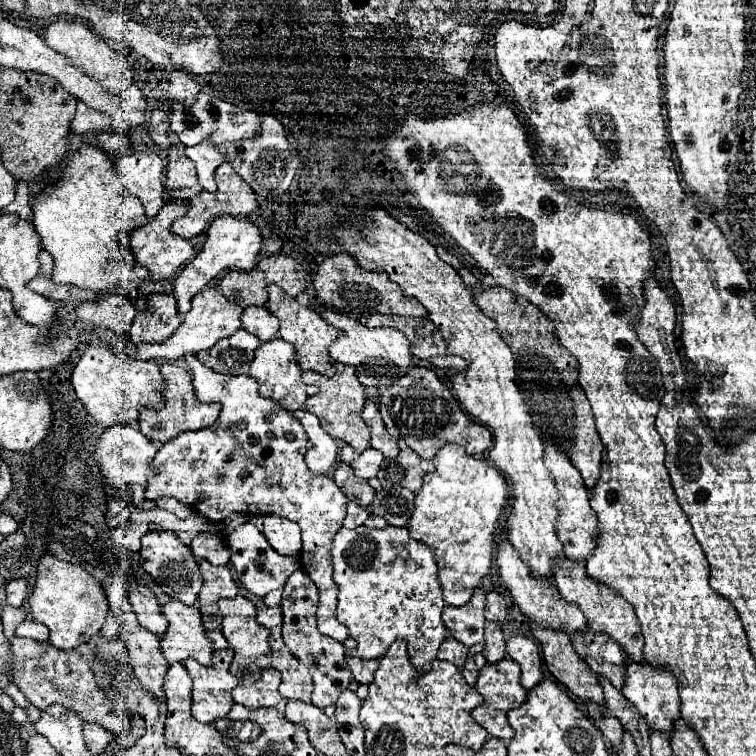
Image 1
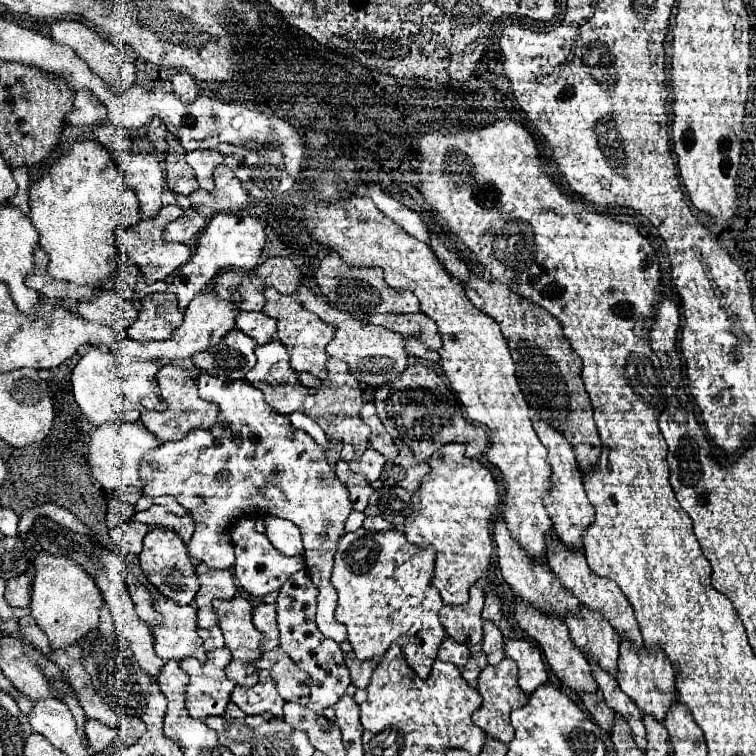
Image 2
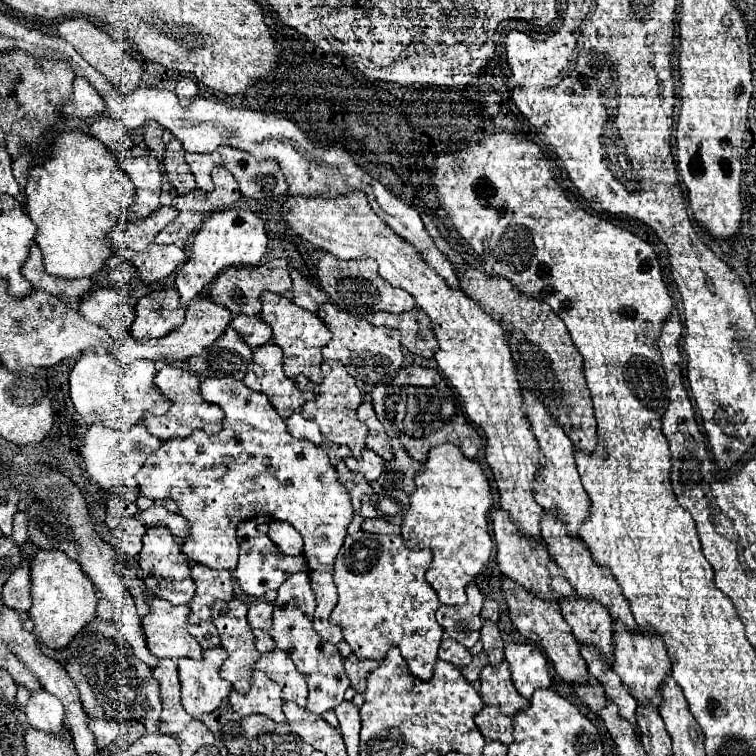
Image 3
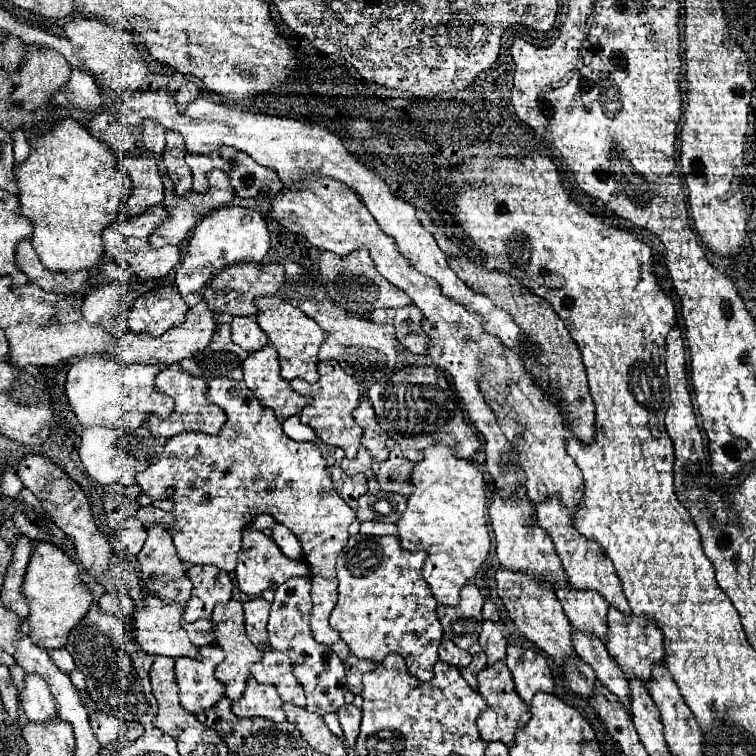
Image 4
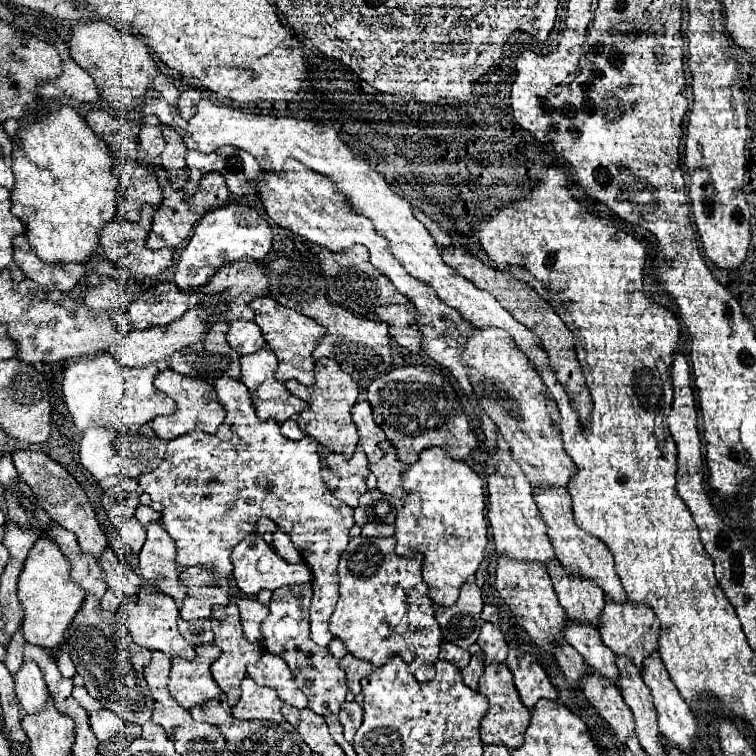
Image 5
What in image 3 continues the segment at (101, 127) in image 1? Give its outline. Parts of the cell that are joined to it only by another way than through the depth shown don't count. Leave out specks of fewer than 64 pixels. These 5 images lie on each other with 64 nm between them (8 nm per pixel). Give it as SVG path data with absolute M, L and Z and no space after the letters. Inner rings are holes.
M88 82L74 84L72 98L64 106L64 114L76 118L90 118L94 114L104 114L104 100Z

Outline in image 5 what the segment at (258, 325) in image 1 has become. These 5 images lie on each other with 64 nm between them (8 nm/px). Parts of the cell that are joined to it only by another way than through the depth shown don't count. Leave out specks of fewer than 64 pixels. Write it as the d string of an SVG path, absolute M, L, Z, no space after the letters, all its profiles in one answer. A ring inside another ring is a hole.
M248 320L230 322L226 340L238 354L252 354L266 344L260 328L254 322L248 322Z

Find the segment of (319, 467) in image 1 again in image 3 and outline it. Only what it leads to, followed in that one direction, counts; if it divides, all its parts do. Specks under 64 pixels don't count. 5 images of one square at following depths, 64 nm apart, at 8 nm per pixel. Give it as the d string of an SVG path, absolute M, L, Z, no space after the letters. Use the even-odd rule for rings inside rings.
M294 412L294 416L290 416L286 420L286 428L288 432L294 436L294 438L304 438L304 440L310 440L314 444L322 444L324 436L320 434L318 426L312 422L312 420L306 420L302 414Z

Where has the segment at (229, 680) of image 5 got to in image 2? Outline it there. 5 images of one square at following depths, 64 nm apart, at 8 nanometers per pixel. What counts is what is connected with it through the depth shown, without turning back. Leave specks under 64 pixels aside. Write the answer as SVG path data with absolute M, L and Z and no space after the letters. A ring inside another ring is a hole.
M236 596L232 600L214 600L214 612L218 614L218 626L224 634L224 644L232 652L232 660L226 666L226 676L242 688L254 686L258 682L258 670L254 668L254 662L262 656L262 652L258 650L262 632L258 632L252 624L252 604L242 596Z

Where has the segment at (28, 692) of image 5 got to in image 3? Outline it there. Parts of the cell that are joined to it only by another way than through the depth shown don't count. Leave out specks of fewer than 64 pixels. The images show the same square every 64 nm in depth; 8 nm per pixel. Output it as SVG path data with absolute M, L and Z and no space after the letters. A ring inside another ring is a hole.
M38 688L38 692L30 692L24 714L28 718L28 724L38 730L60 734L66 728L62 722L64 716L62 702L54 694L46 692L46 688Z

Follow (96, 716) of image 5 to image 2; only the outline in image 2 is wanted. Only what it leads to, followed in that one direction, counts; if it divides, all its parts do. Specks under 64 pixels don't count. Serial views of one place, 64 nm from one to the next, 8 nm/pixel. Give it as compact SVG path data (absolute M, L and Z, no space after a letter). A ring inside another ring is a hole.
M88 720L84 728L86 728L86 736L90 740L90 748L94 752L102 752L102 748L106 748L114 740L114 728L110 728L98 720Z

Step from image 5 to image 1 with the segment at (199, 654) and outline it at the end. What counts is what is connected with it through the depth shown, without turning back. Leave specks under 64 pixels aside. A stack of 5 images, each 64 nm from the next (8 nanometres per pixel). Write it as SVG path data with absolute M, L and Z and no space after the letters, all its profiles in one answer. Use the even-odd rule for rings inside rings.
M216 650L212 656L212 666L202 666L198 660L190 658L184 662L192 678L192 716L204 724L224 718L234 700L232 690L238 680L228 672L234 658L232 650Z

